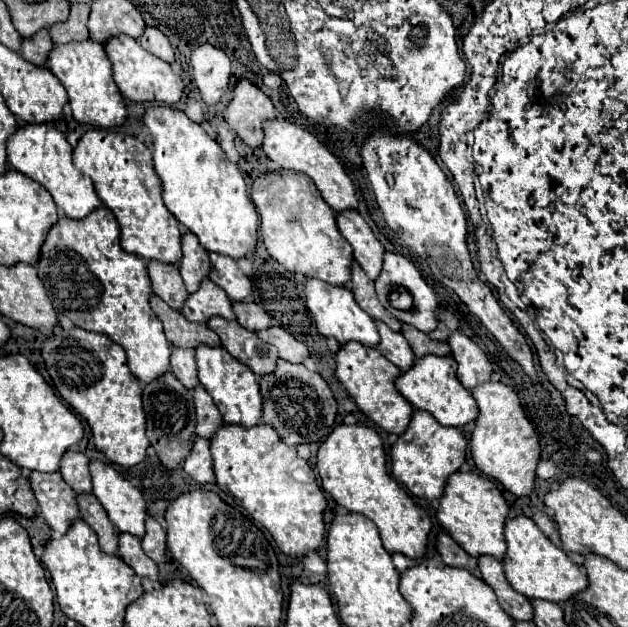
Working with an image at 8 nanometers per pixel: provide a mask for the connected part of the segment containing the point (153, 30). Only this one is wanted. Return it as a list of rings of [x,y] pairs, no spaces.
[[[147,25],[143,35],[141,35],[141,39],[139,39],[139,43],[141,43],[143,49],[147,49],[149,53],[153,53],[155,57],[159,57],[159,59],[163,59],[167,63],[171,63],[175,59],[173,49],[171,49],[167,37],[157,27],[149,27]]]

